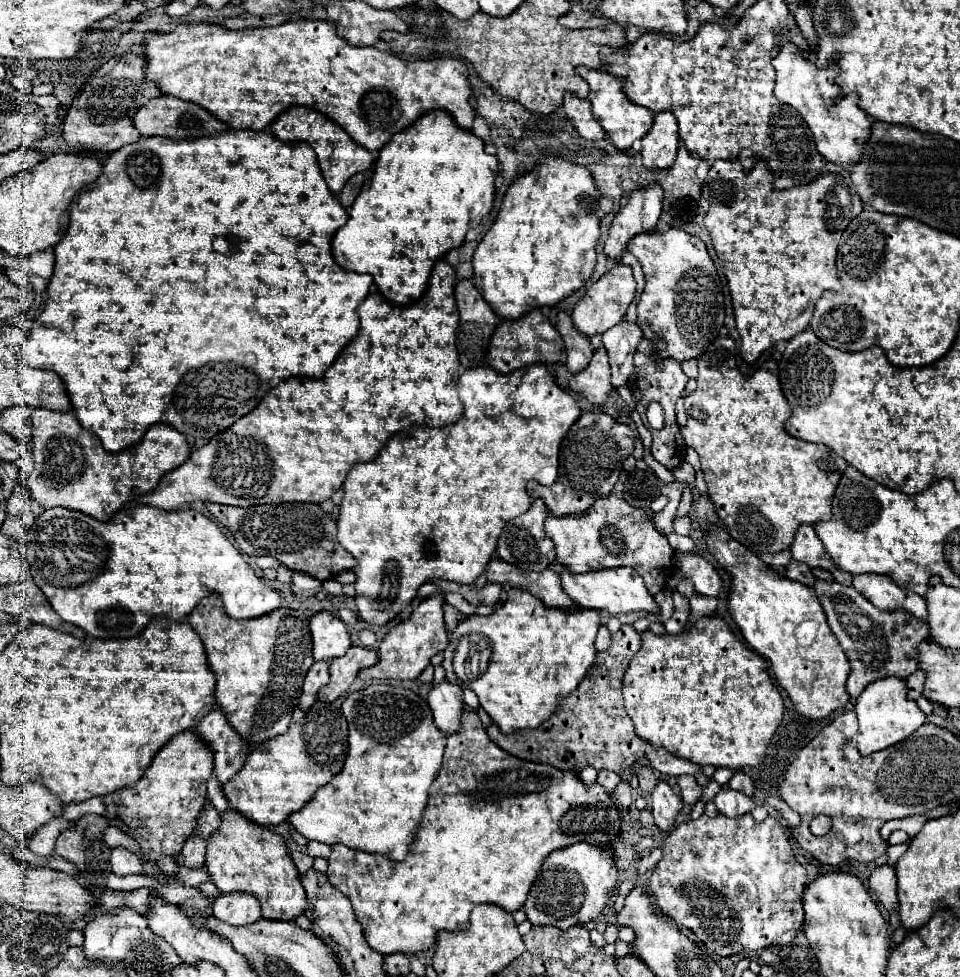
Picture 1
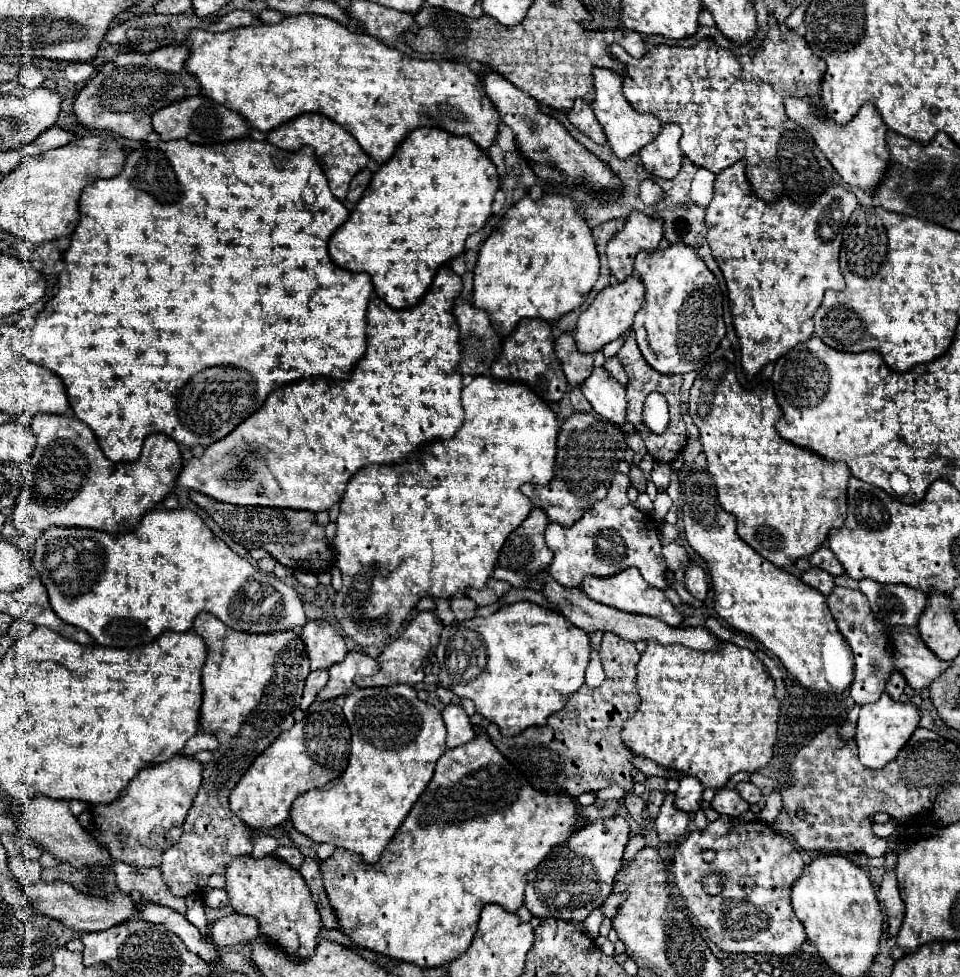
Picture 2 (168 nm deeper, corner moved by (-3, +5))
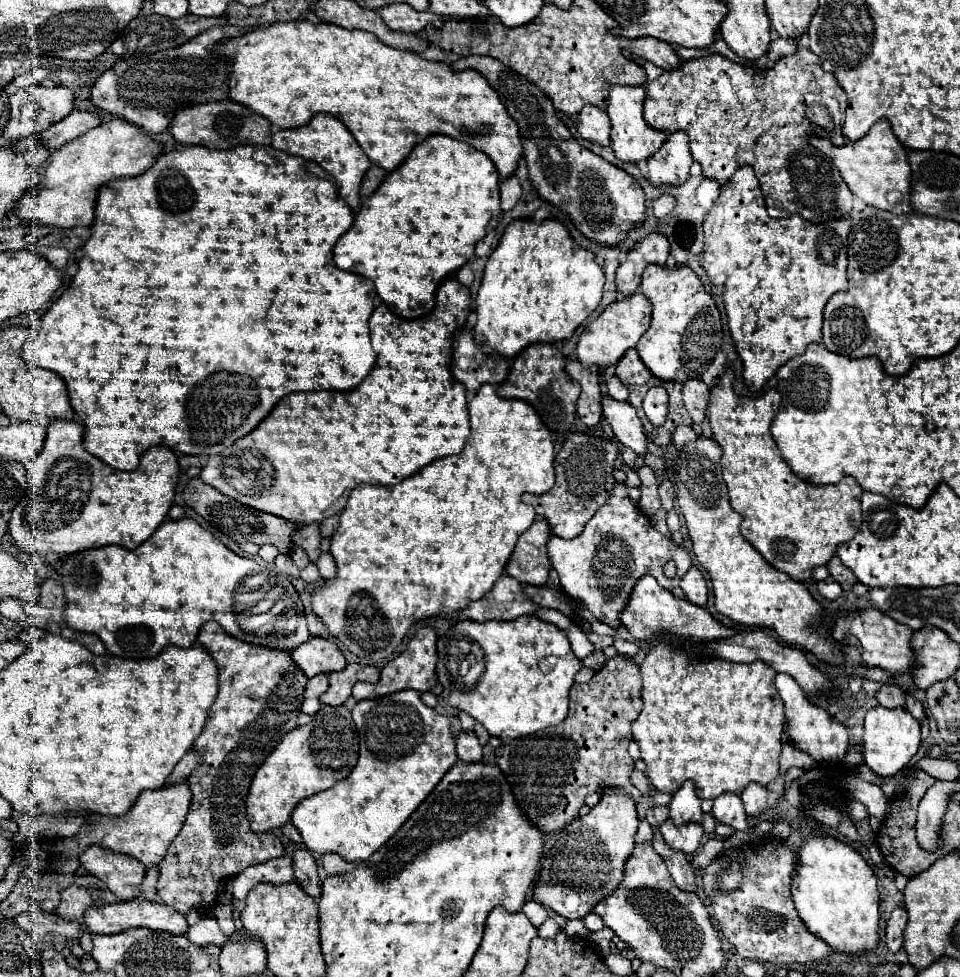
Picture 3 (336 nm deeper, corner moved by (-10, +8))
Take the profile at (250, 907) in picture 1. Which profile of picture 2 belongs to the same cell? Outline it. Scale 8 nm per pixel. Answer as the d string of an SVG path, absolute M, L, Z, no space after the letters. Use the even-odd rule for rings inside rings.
M233 913L229 917L215 921L211 929L211 937L217 947L249 945L259 937L259 925L253 917Z

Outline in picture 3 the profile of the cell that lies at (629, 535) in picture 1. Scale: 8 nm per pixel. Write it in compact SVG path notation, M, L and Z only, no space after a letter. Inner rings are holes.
M616 482L612 490L612 502L606 502L596 510L596 514L586 522L586 528L580 536L572 540L564 540L556 534L548 540L548 556L554 566L554 570L560 576L560 584L564 592L572 598L578 598L586 604L586 608L604 624L618 628L620 620L616 614L620 614L620 606L628 600L628 594L636 580L644 574L652 574L658 584L666 590L672 590L680 586L682 574L692 564L676 564L678 574L674 578L668 578L664 574L664 566L668 560L682 560L688 552L684 548L678 548L670 542L670 538L662 536L648 520L644 512L630 500L628 486L624 482Z

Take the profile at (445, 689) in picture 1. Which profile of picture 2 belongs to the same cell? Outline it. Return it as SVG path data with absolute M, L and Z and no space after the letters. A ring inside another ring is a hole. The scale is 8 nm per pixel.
M447 705L443 711L445 727L447 727L447 747L465 745L469 739L475 737L475 731L469 723L469 717L461 705Z

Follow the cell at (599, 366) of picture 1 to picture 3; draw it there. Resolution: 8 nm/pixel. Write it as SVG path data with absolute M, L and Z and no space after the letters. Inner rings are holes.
M602 396L602 410L606 420L610 422L614 436L628 448L632 448L636 454L646 454L648 440L642 430L642 422L636 414L636 408L630 402L614 400L612 396Z

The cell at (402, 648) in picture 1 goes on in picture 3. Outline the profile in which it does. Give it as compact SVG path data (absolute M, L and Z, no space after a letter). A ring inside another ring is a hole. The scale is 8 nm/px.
M422 626L414 638L408 642L406 650L402 654L398 654L394 660L390 660L384 668L382 668L382 674L380 674L380 680L376 684L370 684L370 682L356 682L356 686L352 688L352 696L356 700L364 700L364 698L376 698L376 696L386 696L386 694L392 694L392 692L398 692L398 690L404 690L404 688L414 688L418 692L424 692L424 690L430 690L434 684L436 684L436 662L438 662L438 656L436 656L436 630L432 626Z

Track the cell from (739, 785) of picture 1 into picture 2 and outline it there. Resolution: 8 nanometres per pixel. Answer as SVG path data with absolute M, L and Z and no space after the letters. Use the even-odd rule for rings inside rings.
M737 783L735 789L749 805L757 805L759 799L761 799L761 791L753 783Z

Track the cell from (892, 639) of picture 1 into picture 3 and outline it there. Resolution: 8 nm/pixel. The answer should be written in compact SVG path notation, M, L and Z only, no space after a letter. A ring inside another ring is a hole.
M884 684L878 692L876 692L876 700L880 706L884 708L898 708L904 706L904 692L898 686L888 686Z

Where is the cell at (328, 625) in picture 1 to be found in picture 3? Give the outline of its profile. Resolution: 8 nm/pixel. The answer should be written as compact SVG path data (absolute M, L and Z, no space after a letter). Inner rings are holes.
M312 636L304 644L294 648L292 658L300 666L300 670L308 674L308 678L322 672L330 674L346 668L346 654L332 640L320 636Z

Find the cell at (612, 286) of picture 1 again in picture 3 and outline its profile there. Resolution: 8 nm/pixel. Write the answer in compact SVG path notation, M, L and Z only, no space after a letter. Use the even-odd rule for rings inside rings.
M634 292L632 296L626 296L622 300L616 300L616 302L608 304L608 308L596 320L592 320L586 326L586 332L580 334L576 356L582 362L582 366L594 366L594 364L596 366L610 366L610 364L616 364L618 358L628 348L634 348L638 344L644 330L648 330L650 314L652 314L650 300L642 292Z

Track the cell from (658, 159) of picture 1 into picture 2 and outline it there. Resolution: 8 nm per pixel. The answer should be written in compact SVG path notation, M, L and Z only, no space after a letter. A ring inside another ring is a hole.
M663 125L661 133L639 151L639 159L645 171L659 179L673 179L679 173L683 161L679 139L681 139L679 125Z

